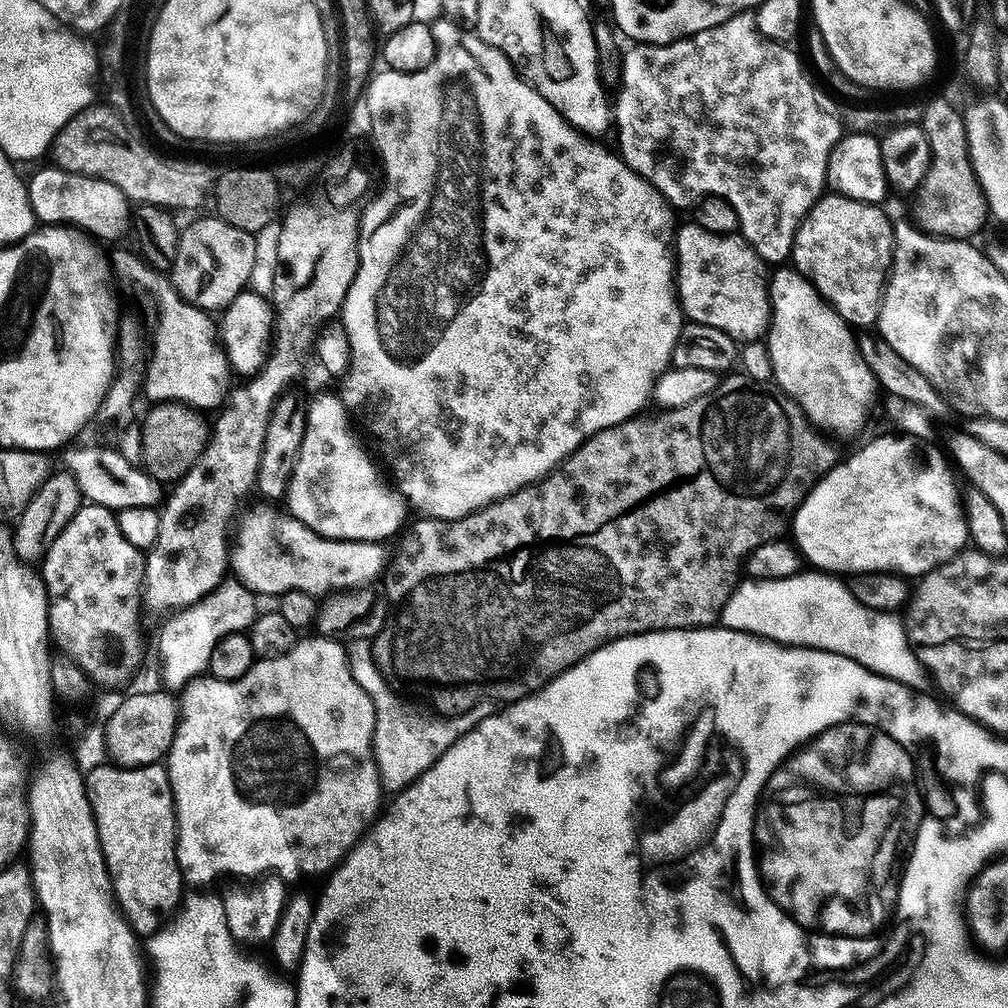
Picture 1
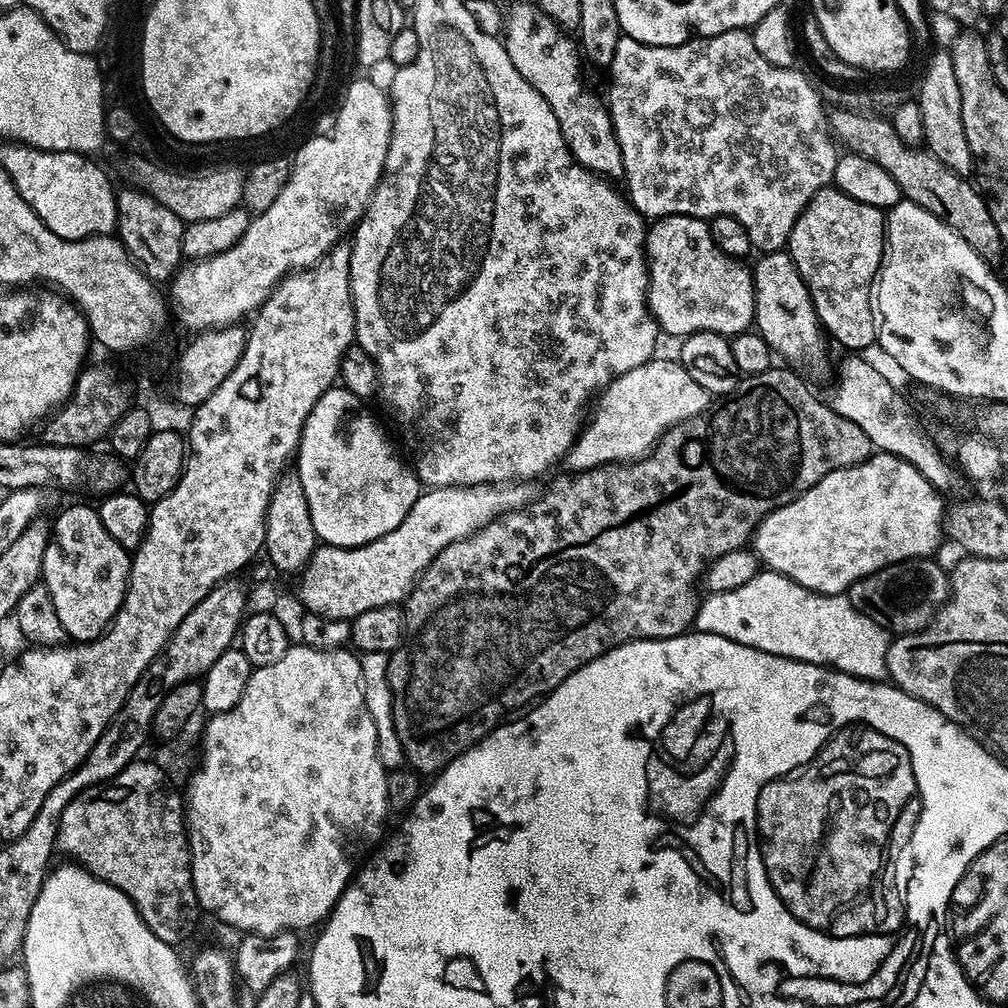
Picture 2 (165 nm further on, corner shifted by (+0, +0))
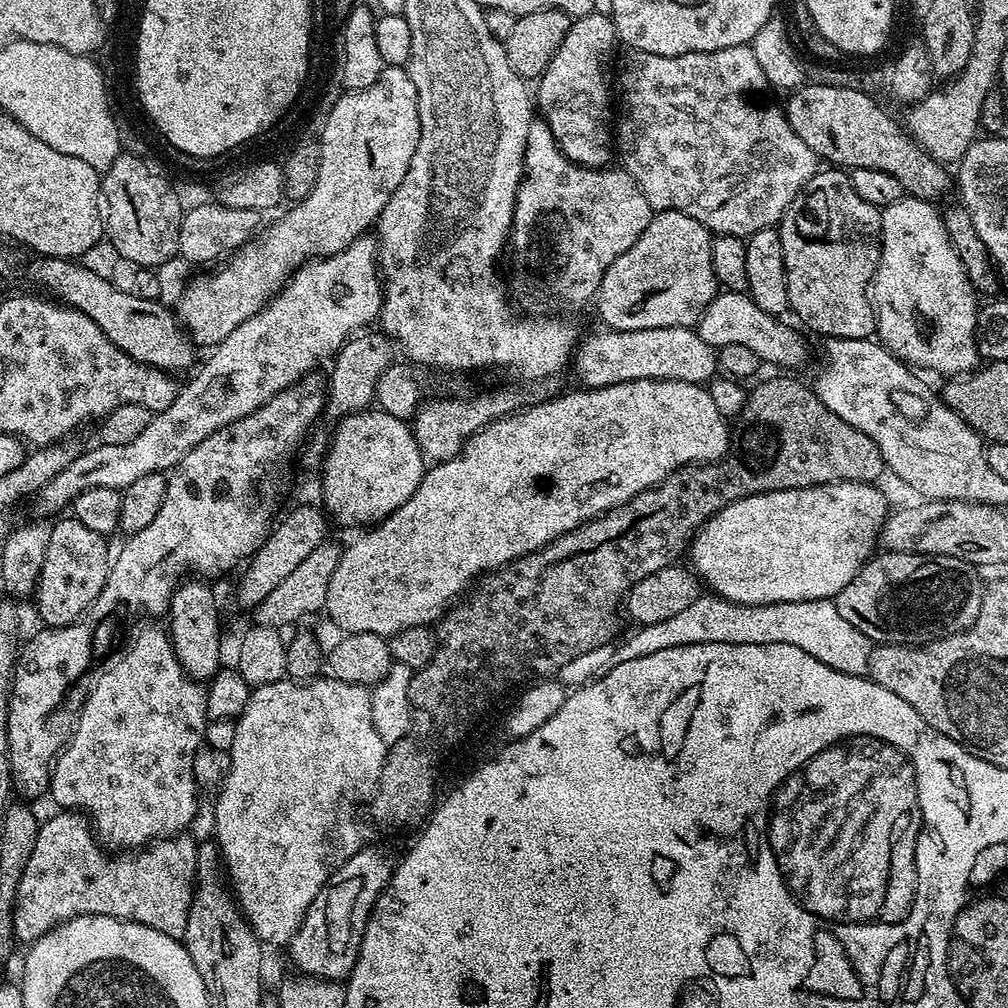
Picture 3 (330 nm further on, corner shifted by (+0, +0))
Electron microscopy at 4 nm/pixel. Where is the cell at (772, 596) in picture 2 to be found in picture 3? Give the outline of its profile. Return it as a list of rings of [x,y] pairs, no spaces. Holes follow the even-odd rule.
[[[702,594],[697,600],[690,602],[686,610],[678,610],[674,618],[666,618],[666,622],[645,624],[635,630],[637,632],[624,644],[622,656],[625,660],[633,660],[646,654],[658,654],[658,650],[683,644],[793,644],[834,670],[851,676],[864,676],[868,671],[870,654],[874,647],[873,641],[868,640],[866,634],[858,631],[846,618],[842,618],[831,599],[799,600],[785,604],[736,604],[715,594]]]

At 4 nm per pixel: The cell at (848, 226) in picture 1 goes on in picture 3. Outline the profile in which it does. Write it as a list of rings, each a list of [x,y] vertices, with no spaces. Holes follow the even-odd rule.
[[[836,166],[825,167],[817,170],[810,178],[810,182],[790,202],[790,206],[784,211],[784,216],[778,225],[780,241],[782,242],[782,254],[784,255],[784,277],[788,279],[788,307],[808,328],[821,332],[824,338],[838,340],[866,340],[876,332],[876,314],[870,299],[870,285],[876,274],[876,267],[880,261],[880,213],[881,209],[875,208],[870,202],[858,198],[854,190],[849,173]]]

